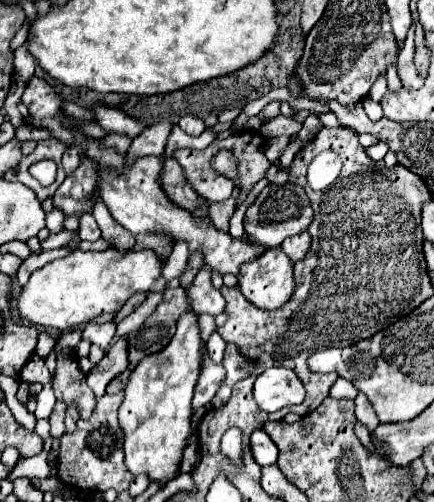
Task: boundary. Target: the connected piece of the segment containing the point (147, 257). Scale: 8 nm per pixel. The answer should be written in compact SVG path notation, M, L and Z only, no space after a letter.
M73 250L69 256L53 260L31 274L19 296L19 314L21 318L45 328L81 328L95 316L117 312L135 292L163 292L167 288L167 280L163 278L161 270L161 256L157 256L153 250Z

